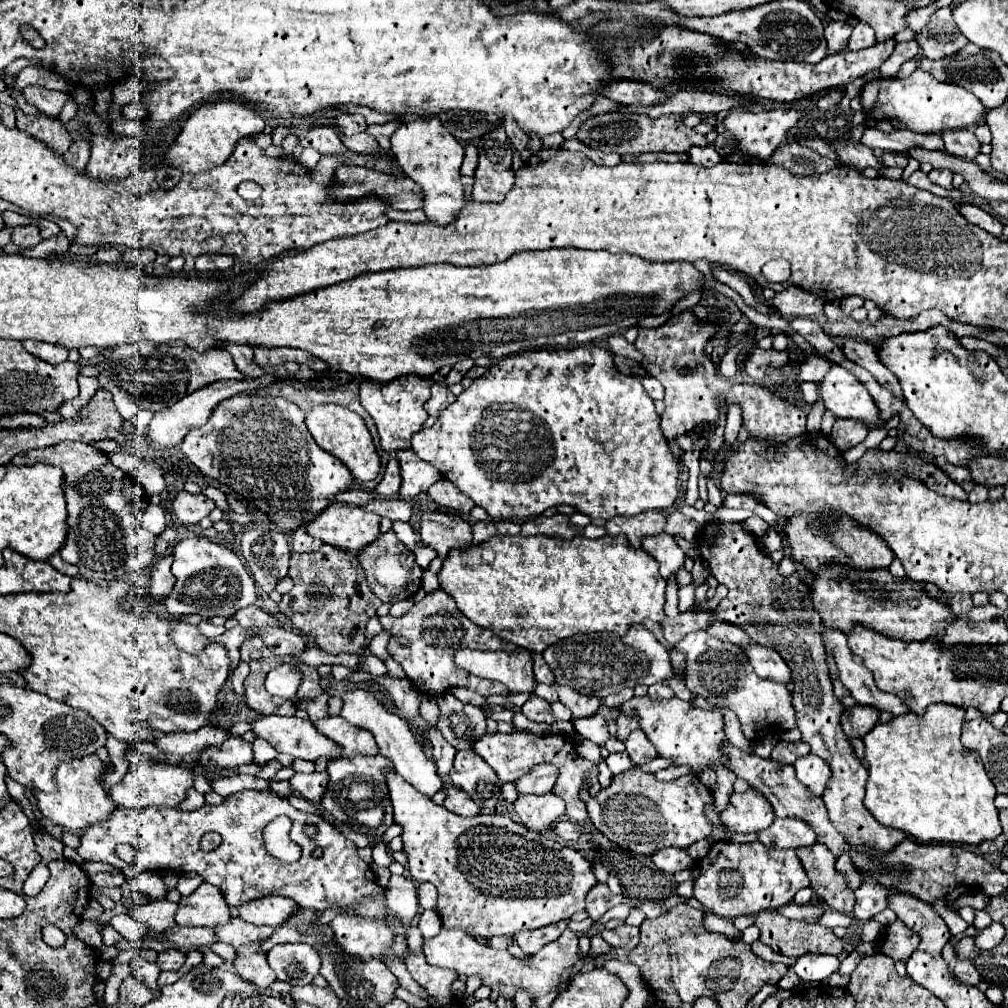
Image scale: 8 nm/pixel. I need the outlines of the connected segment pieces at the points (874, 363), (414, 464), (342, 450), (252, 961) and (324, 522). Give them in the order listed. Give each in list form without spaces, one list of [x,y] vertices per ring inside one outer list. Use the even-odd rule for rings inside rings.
[[[845,339],[843,341],[843,353],[845,353],[845,357],[849,361],[865,367],[881,383],[881,387],[885,387],[887,391],[891,391],[895,397],[899,397],[903,401],[901,383],[889,371],[889,367],[885,367],[885,363],[879,359],[875,345],[867,343],[867,341],[859,341],[857,343],[857,339]]]
[[[411,449],[397,451],[397,461],[401,463],[403,485],[399,493],[403,499],[411,499],[417,493],[427,491],[433,483],[441,479],[441,473],[431,463],[425,463],[423,459],[419,459],[417,453]]]
[[[327,403],[327,405],[315,405],[311,411],[307,411],[307,417],[305,417],[305,425],[309,429],[309,433],[313,435],[313,439],[317,441],[317,445],[321,449],[325,449],[327,453],[331,453],[333,457],[337,457],[351,473],[357,481],[371,481],[379,475],[379,469],[381,469],[381,459],[375,451],[375,445],[373,445],[373,437],[365,425],[365,421],[341,407],[341,405],[335,405],[335,403]]]
[[[251,941],[251,943],[237,947],[233,967],[235,967],[237,975],[247,979],[249,983],[253,983],[261,989],[267,989],[267,987],[271,987],[271,983],[277,981],[277,977],[267,963],[267,953],[261,949],[263,945],[265,945],[265,941]]]
[[[331,503],[307,523],[307,533],[323,543],[357,553],[377,539],[379,521],[379,515],[367,513],[357,505]]]

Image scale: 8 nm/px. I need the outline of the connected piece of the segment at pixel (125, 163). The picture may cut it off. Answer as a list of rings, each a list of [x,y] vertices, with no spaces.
[[[93,135],[91,159],[85,173],[101,181],[121,181],[141,167],[141,155],[143,145],[137,137],[109,139],[105,135]]]

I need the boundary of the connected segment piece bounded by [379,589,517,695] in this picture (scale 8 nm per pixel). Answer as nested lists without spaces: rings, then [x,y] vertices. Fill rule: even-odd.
[[[443,589],[427,593],[419,603],[415,603],[405,615],[401,617],[379,617],[385,631],[391,631],[391,639],[387,645],[387,651],[393,655],[393,659],[403,667],[405,675],[417,683],[419,691],[439,695],[445,693],[451,687],[469,687],[481,695],[509,695],[509,689],[503,683],[481,679],[475,675],[469,675],[467,671],[455,667],[453,655],[461,647],[481,649],[481,651],[515,651],[517,647],[505,639],[497,639],[491,631],[485,631],[483,627],[477,627],[471,623],[453,603],[453,597],[445,593]],[[399,637],[405,637],[409,645],[401,645]]]

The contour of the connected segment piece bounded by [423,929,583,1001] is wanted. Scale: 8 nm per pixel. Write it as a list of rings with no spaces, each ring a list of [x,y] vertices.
[[[441,929],[441,933],[435,935],[433,939],[425,941],[423,953],[429,965],[453,969],[465,977],[481,975],[483,985],[491,987],[499,995],[505,995],[509,1001],[515,1001],[515,993],[519,989],[525,989],[533,1001],[537,1001],[545,993],[557,991],[561,975],[567,969],[575,967],[579,961],[583,961],[579,955],[579,937],[571,929],[565,929],[565,933],[557,941],[547,943],[539,953],[527,955],[525,959],[519,959],[509,951],[497,951],[487,945],[481,945],[463,931],[445,931],[445,929]]]

